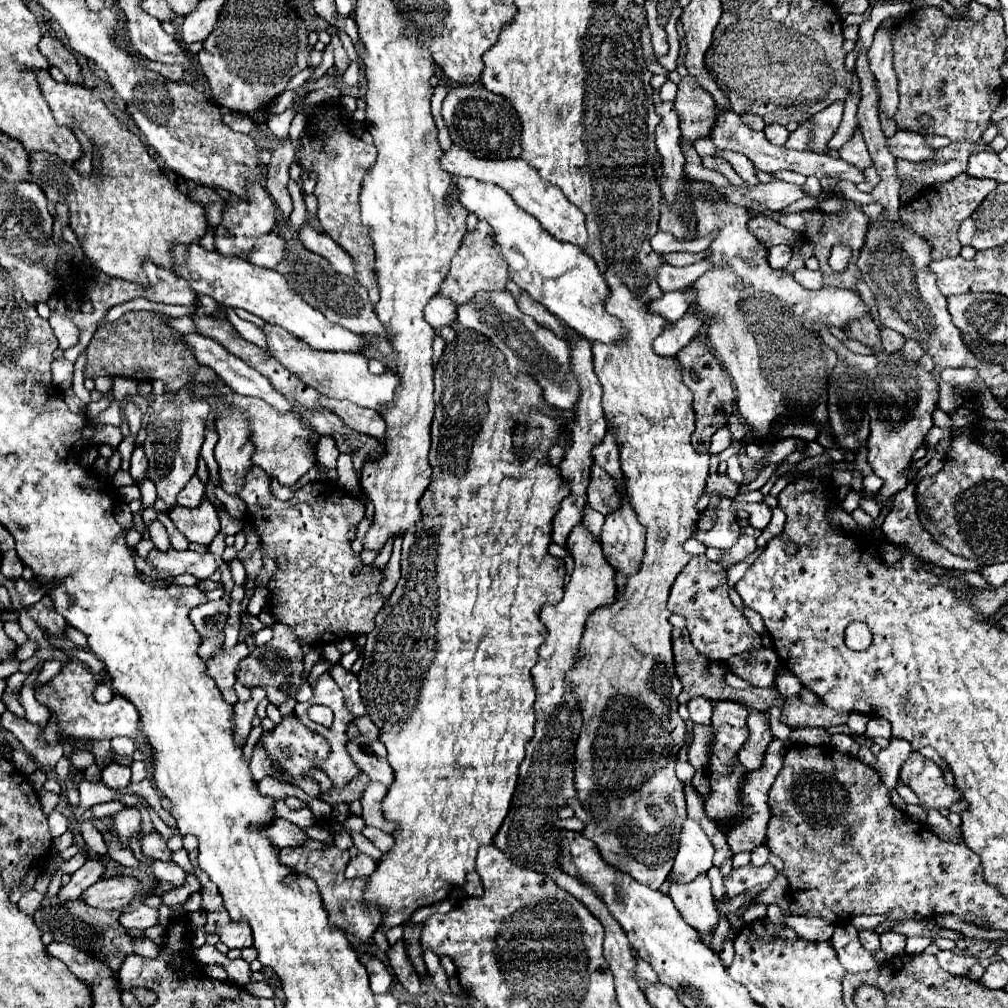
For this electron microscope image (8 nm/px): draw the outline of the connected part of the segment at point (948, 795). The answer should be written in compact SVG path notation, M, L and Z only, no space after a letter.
M918 753L902 765L900 781L920 797L922 805L934 809L948 809L952 803L962 799L960 791L944 781L942 769L934 761L924 759Z

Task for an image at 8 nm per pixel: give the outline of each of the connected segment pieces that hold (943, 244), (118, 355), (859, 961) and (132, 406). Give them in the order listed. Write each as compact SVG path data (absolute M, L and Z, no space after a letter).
M962 173L956 179L950 179L946 183L936 183L936 187L924 187L914 199L910 199L900 207L900 219L912 231L928 239L928 243L932 245L932 259L956 257L960 255L960 249L962 249L956 237L960 223L972 215L972 211L984 201L984 197L990 191L996 189L996 185L998 183L992 179L974 179Z
M128 311L118 321L110 325L100 325L88 343L88 365L86 373L92 377L130 377L136 381L154 381L160 379L166 385L166 391L182 389L194 373L196 379L196 395L212 397L212 395L228 395L230 389L226 383L206 365L200 365L196 359L192 361L192 351L182 343L178 331L164 325L164 315L152 311Z
M852 923L836 927L836 931L832 935L832 945L838 953L840 963L844 965L844 969L848 973L868 971L868 969L878 967L878 961L874 961L874 957L862 947L862 943L858 939L858 931Z
M128 402L125 409L129 410L129 427L131 434L136 436L141 428L141 421L143 417L142 410L134 402Z

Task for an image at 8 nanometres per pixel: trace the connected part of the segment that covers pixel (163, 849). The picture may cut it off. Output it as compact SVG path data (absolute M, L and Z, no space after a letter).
M152 833L148 837L142 837L142 851L150 859L172 861L172 851L166 847L166 843L160 839L158 833Z

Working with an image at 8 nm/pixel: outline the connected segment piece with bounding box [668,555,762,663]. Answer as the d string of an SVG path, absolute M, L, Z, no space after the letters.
M706 555L692 557L680 571L668 597L668 609L686 617L690 639L706 659L724 663L734 655L744 655L754 647L762 647L762 637L748 625L742 611L738 611L728 597L726 569L720 563L710 561Z

